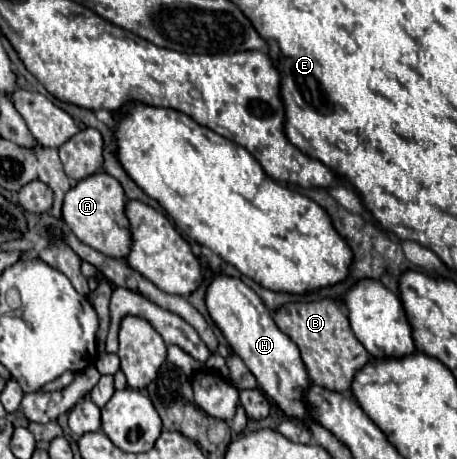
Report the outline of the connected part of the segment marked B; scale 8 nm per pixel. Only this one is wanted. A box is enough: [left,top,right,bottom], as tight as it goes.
[274,299,372,393]

